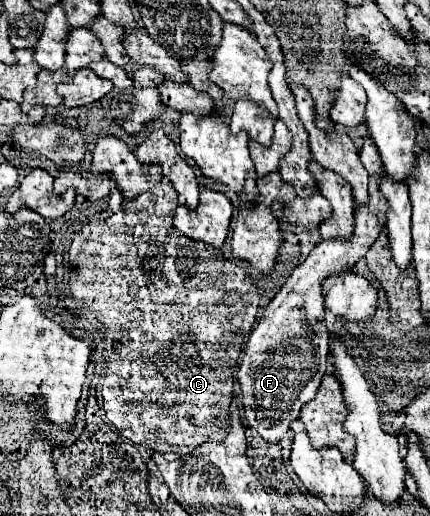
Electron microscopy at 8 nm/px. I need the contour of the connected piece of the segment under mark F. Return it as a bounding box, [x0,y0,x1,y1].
[239,139,385,443]

